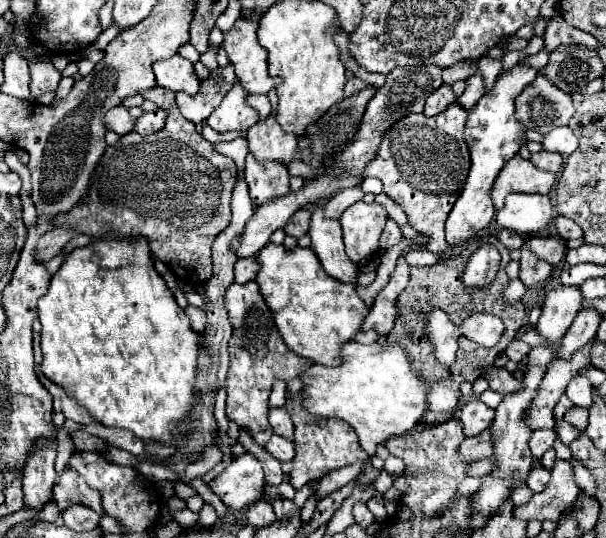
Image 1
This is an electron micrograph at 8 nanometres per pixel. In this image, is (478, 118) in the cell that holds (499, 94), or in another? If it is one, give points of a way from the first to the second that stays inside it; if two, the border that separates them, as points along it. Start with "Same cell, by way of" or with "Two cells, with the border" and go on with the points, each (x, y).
Same cell, by way of (498, 114)

